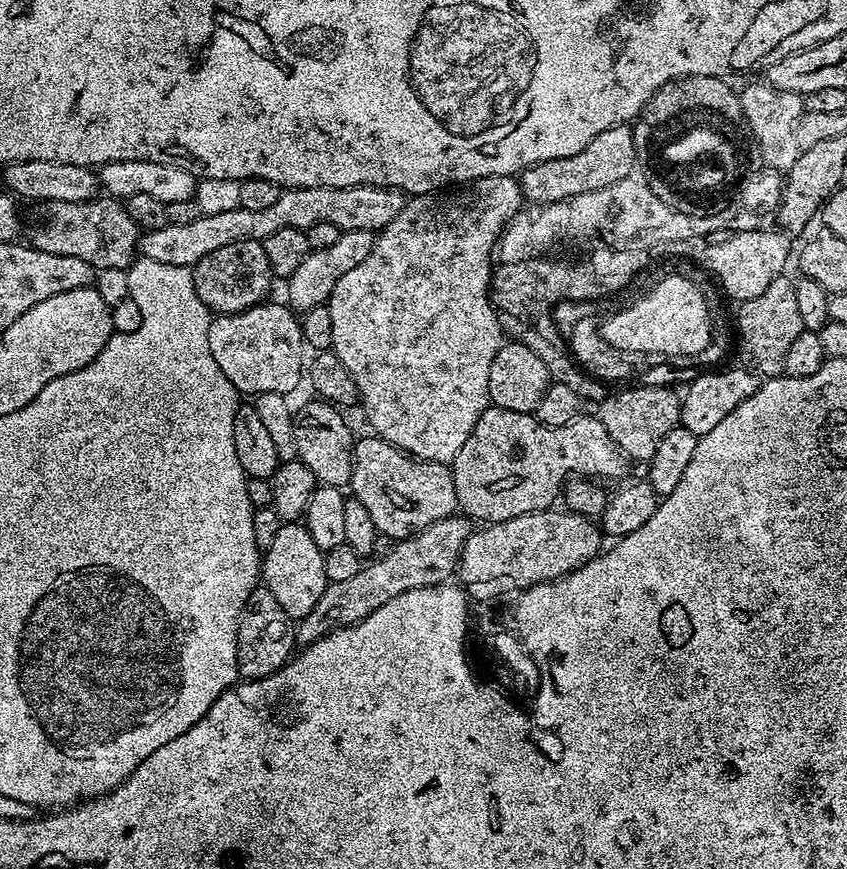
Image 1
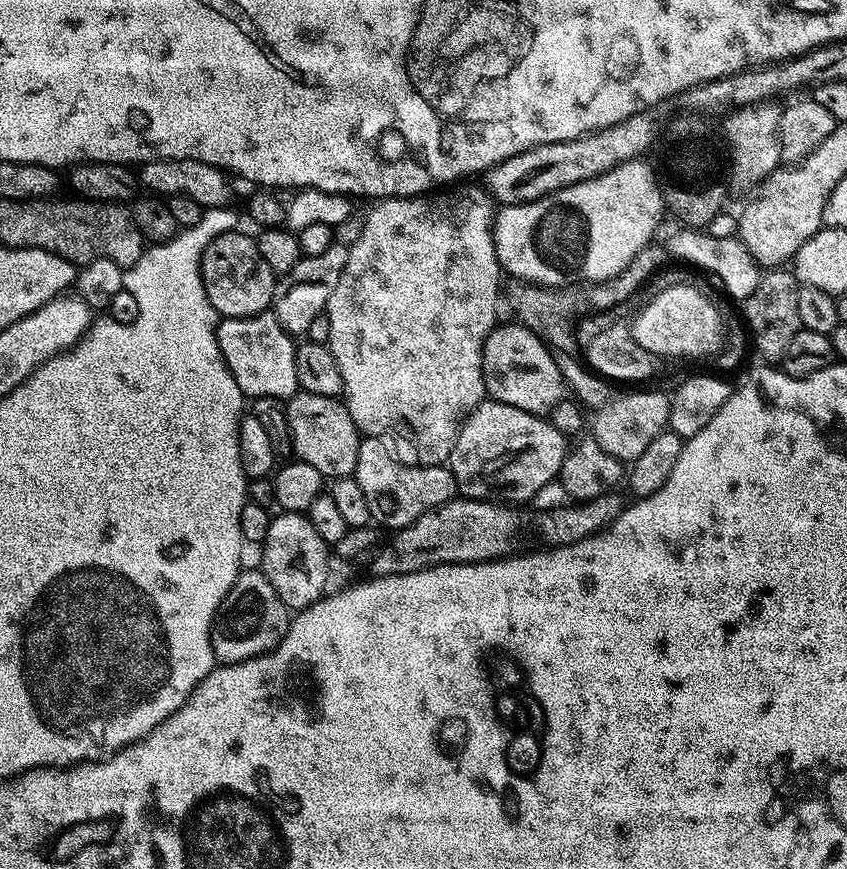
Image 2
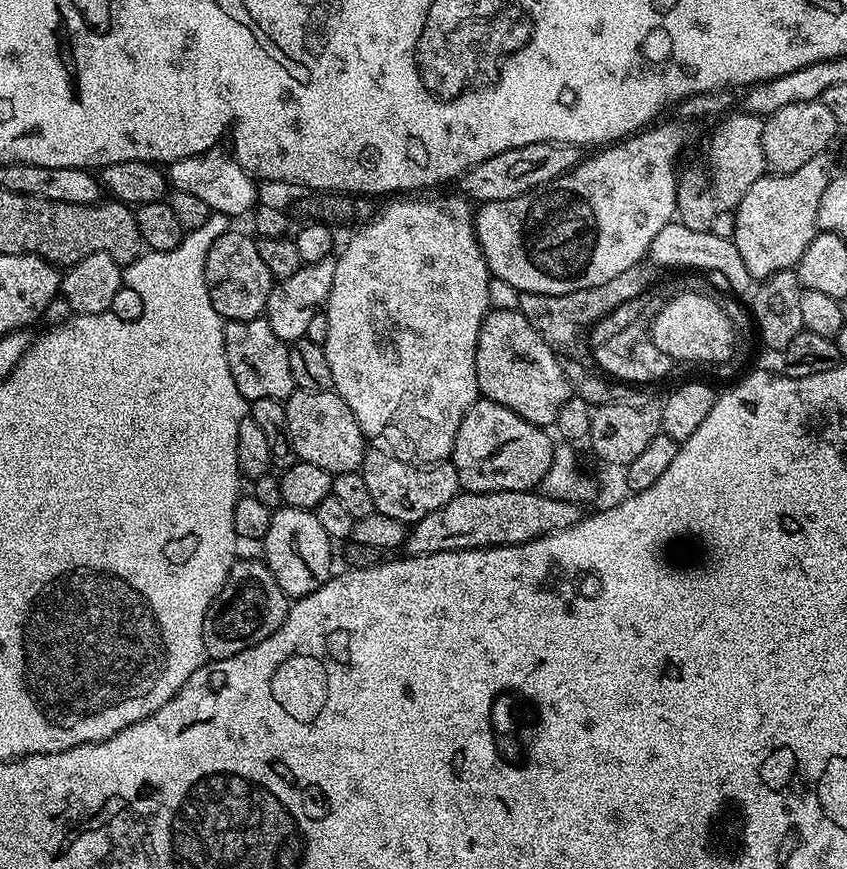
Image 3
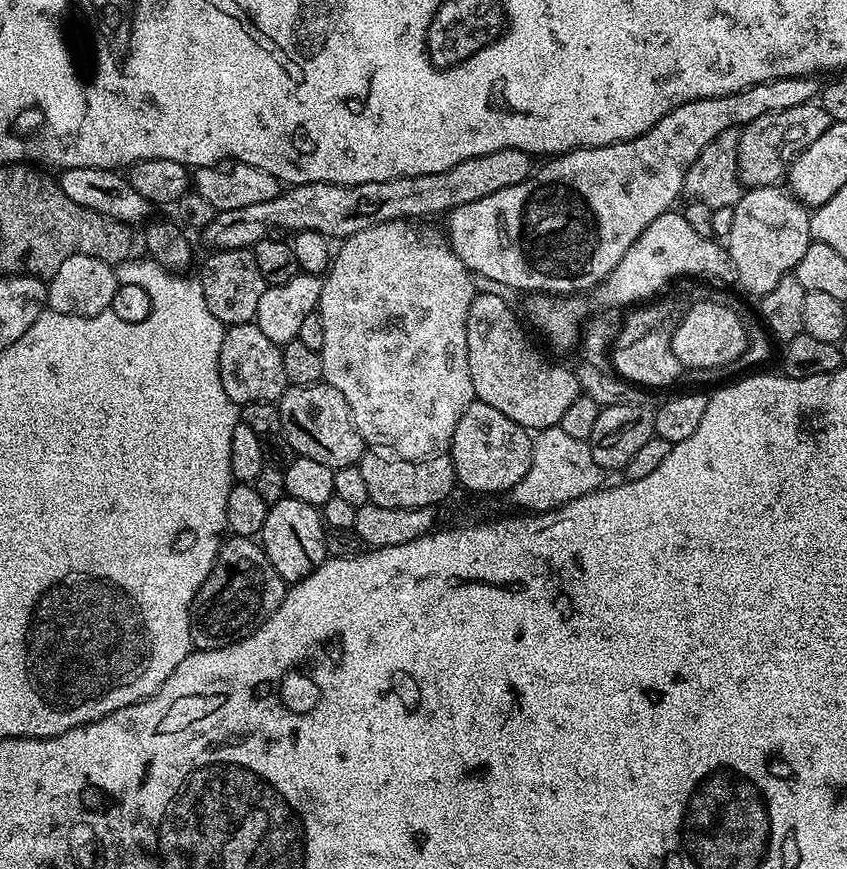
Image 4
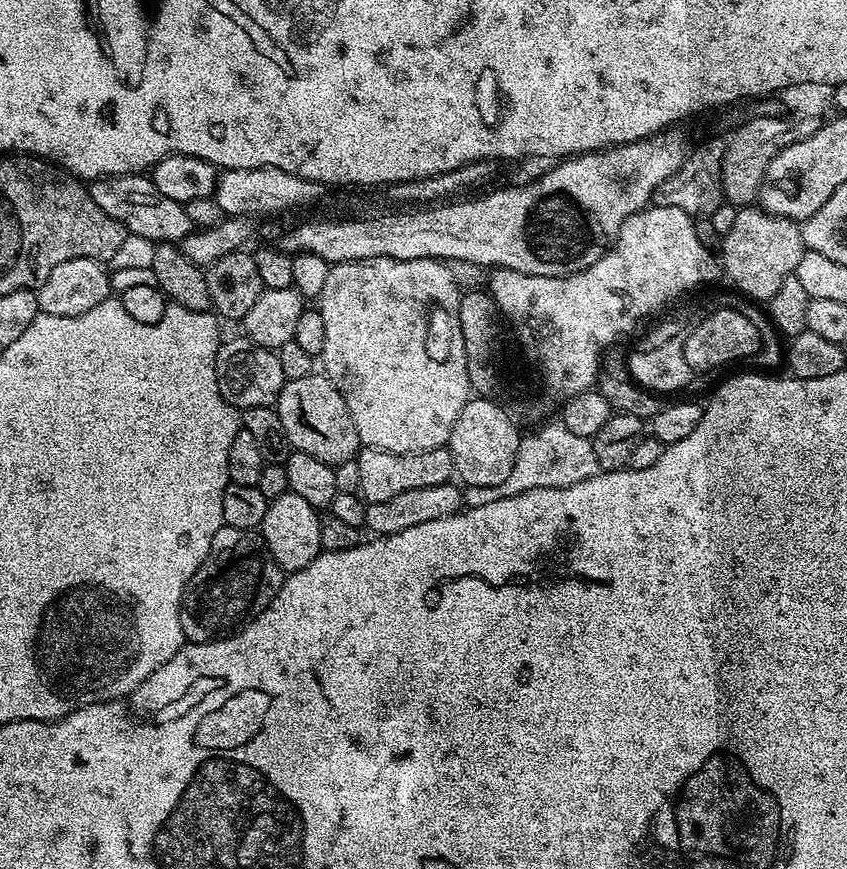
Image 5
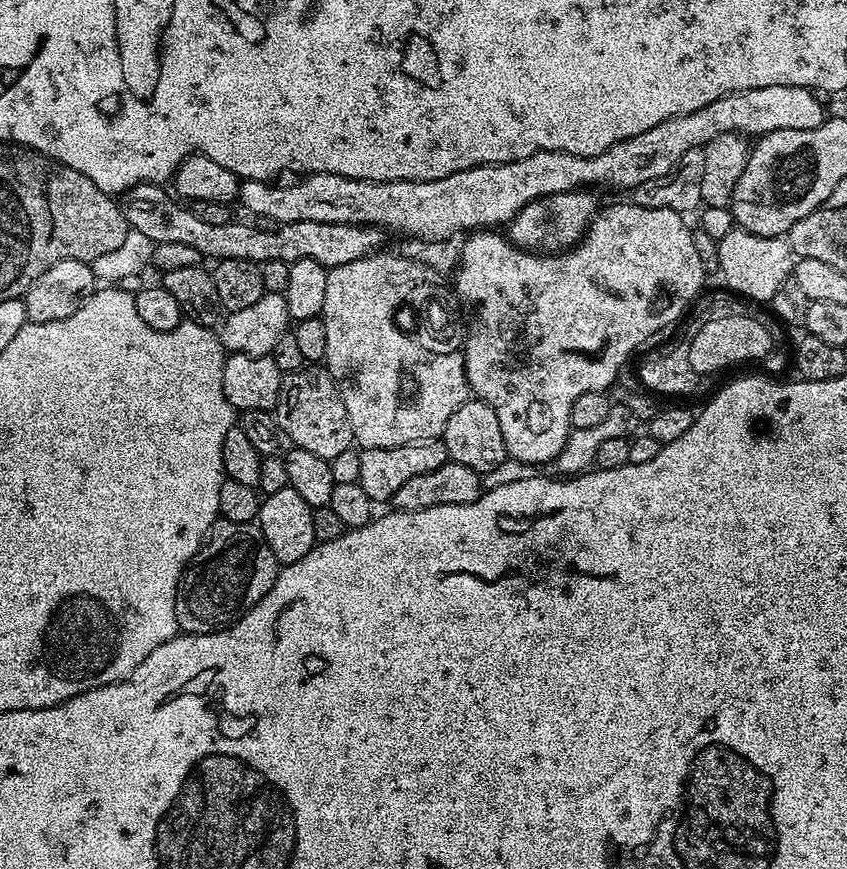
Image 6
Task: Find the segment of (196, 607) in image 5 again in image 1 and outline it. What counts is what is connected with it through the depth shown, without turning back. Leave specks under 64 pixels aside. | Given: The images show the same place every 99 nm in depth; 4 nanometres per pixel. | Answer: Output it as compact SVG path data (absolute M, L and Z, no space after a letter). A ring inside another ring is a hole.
M258 586L250 594L236 631L236 670L244 680L261 680L288 663L297 647L296 628L291 616L278 606L270 590Z

